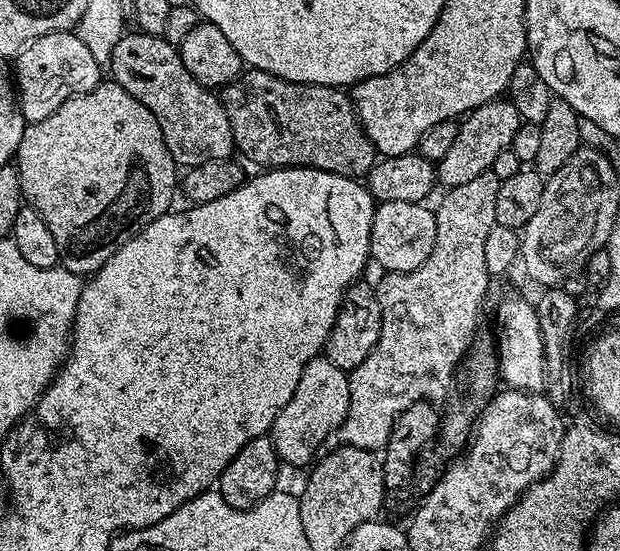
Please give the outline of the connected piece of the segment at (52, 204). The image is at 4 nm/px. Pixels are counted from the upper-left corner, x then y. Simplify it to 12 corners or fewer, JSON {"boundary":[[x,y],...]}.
{"boundary":[[113,82],[27,124],[22,199],[98,271],[171,211],[152,110]]}

